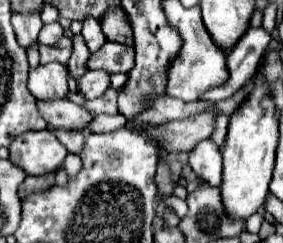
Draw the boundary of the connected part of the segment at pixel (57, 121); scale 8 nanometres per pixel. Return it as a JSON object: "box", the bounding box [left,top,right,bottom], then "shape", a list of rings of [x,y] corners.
{"box":[37,98,91,130],"shape":[[[67,98],[61,100],[37,100],[39,114],[47,120],[51,128],[63,128],[63,130],[81,130],[87,122],[91,122],[91,114],[69,102]]]}

